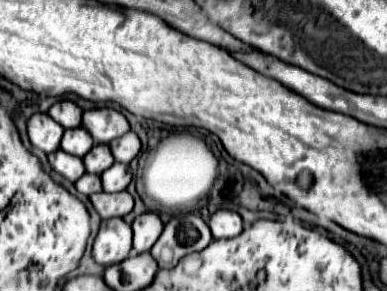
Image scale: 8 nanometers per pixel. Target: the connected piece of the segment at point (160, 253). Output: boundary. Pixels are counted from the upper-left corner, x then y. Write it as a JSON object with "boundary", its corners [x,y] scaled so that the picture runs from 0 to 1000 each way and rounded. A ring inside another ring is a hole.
{"boundary":[[[506,735],[450,742],[429,777],[388,873],[408,900],[408,921],[450,921],[465,887],[522,866],[548,832],[537,770]]]}

